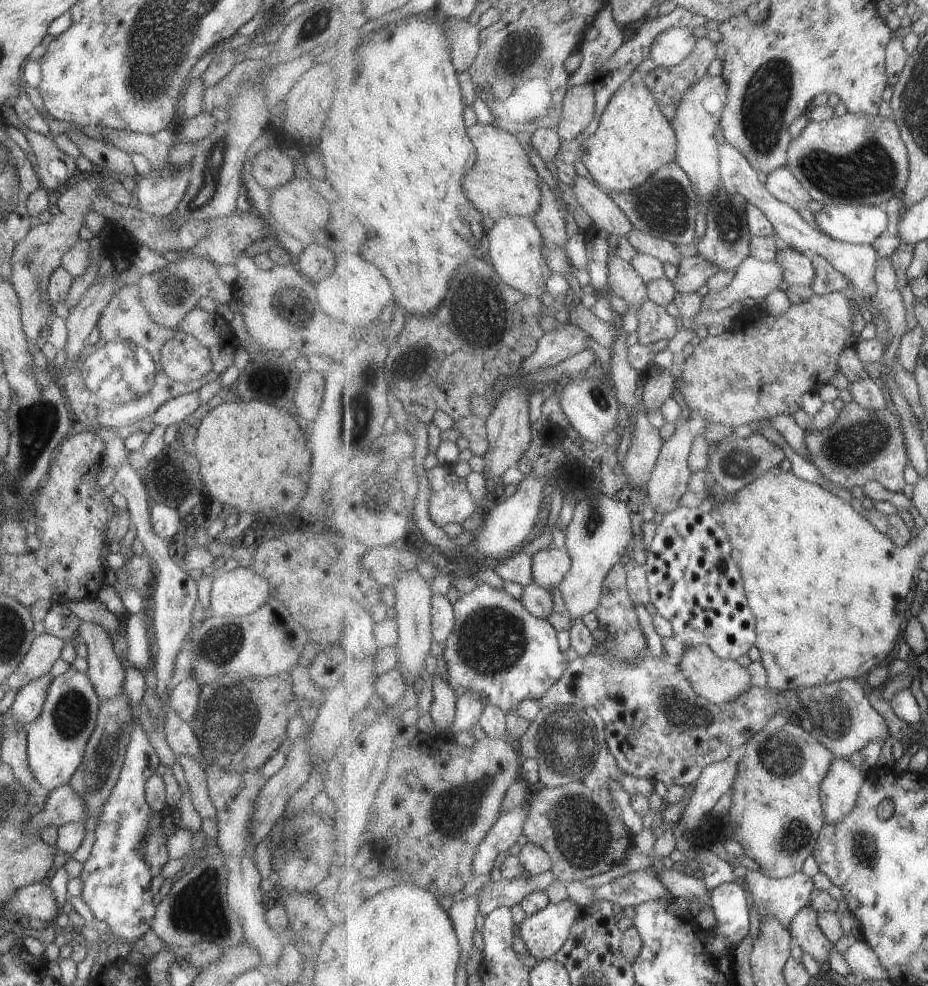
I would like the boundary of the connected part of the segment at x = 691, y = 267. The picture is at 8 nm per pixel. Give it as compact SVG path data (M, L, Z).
M701 254L697 257L686 256L684 262L678 268L675 285L678 292L697 292L708 284L712 276L716 276L721 268L716 262L710 262Z

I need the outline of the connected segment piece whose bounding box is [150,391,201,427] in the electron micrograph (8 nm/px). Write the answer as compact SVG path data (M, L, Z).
M198 391L183 394L168 400L168 402L164 402L158 410L154 410L154 413L150 416L150 420L155 425L177 426L189 414L194 413L200 405Z

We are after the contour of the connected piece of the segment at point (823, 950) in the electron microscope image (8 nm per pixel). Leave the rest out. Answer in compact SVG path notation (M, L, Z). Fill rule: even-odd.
M813 906L801 910L794 918L791 931L798 944L804 952L810 954L820 965L830 964L832 952L836 944L828 938L828 935L819 922L819 912Z

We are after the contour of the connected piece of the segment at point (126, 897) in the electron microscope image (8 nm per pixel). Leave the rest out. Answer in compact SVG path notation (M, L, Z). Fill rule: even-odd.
M124 663L124 694L130 700L134 714L130 744L124 759L118 782L114 786L104 812L98 818L95 828L96 840L81 872L82 900L90 908L96 921L102 920L109 926L108 932L120 940L136 941L151 929L157 906L152 902L152 870L146 864L142 850L146 844L146 834L150 830L152 808L146 802L146 780L155 774L160 758L150 744L146 731L140 724L140 703L146 692L144 671L132 663Z

